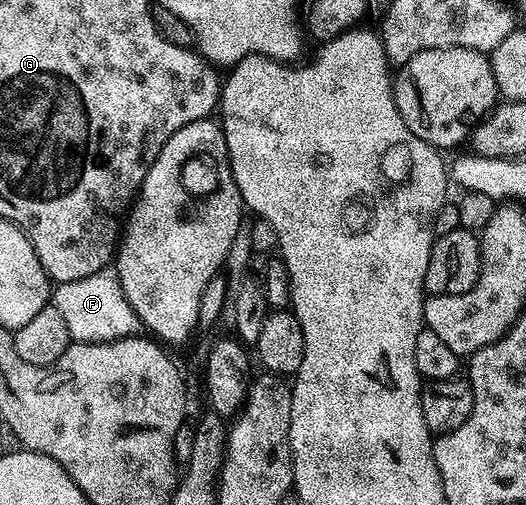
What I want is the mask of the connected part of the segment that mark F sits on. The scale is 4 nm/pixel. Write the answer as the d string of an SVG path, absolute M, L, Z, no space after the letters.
M111 269L89 273L89 277L81 277L81 281L58 284L53 291L53 306L57 313L61 313L76 343L108 343L114 339L130 339L141 331L139 318L121 289L118 274Z

